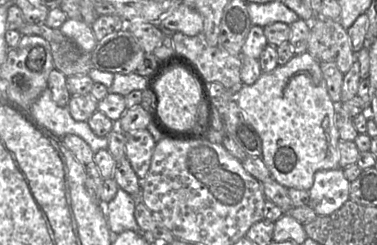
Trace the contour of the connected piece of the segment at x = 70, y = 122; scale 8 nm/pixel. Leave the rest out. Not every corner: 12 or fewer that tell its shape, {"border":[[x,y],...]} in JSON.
{"border":[[48,88],[28,112],[35,124],[57,137],[76,135],[94,153],[107,150],[88,122],[74,120]]}

